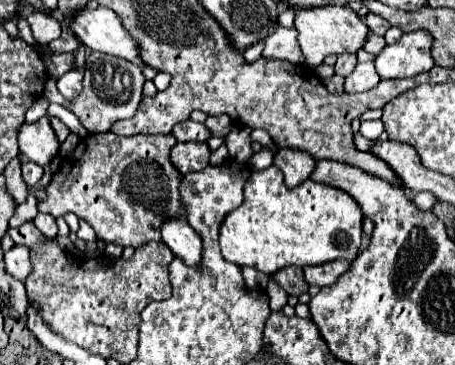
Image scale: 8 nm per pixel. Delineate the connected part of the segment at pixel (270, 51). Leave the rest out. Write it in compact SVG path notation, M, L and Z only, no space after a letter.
M277 27L273 31L273 35L269 35L265 41L263 59L281 59L281 61L289 61L289 63L303 63L303 53L299 49L297 31Z

